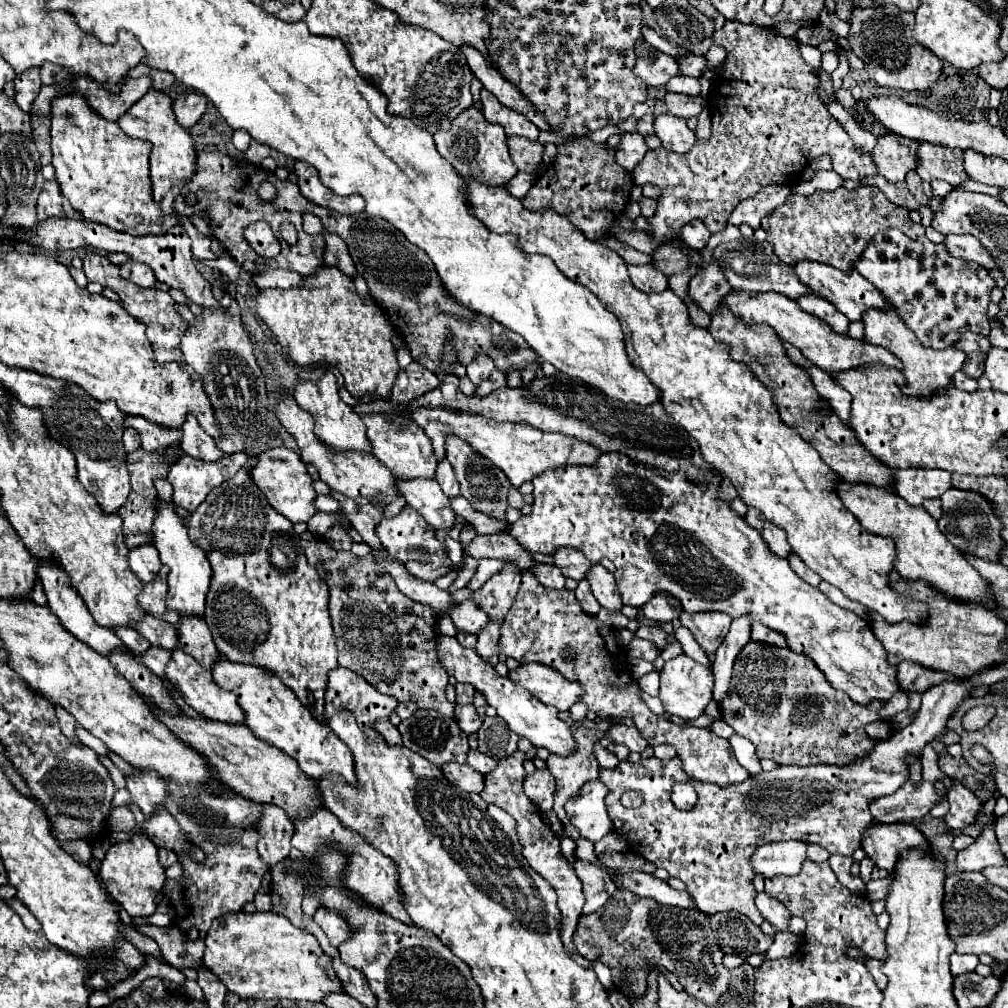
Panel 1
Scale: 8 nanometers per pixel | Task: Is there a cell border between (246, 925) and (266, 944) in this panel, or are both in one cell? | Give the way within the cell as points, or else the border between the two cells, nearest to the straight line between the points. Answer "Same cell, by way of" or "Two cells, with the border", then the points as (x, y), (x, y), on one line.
Same cell, by way of (257, 936)

